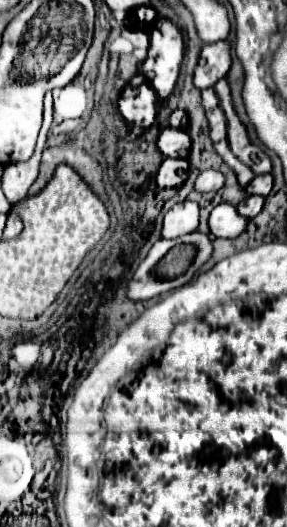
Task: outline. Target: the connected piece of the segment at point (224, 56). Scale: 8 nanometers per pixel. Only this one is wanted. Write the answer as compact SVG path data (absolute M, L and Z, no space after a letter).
M218 41L204 45L198 61L198 69L194 73L194 85L198 89L214 87L216 81L228 75L232 67L232 55L230 55L230 41Z

